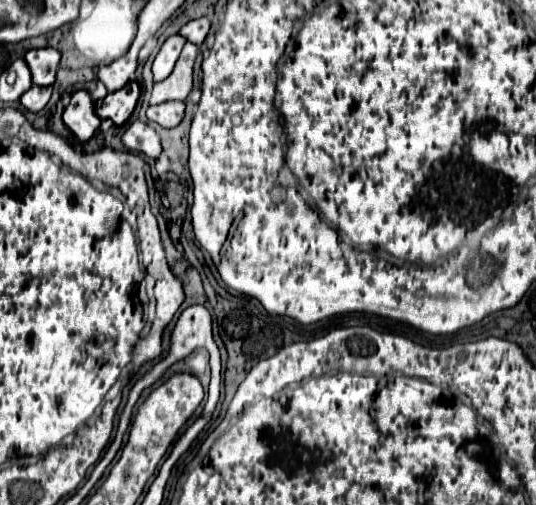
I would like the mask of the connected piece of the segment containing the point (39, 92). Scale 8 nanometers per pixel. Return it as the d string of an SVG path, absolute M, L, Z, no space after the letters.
M32 86L26 94L22 94L20 104L30 112L40 112L52 94L52 86Z

